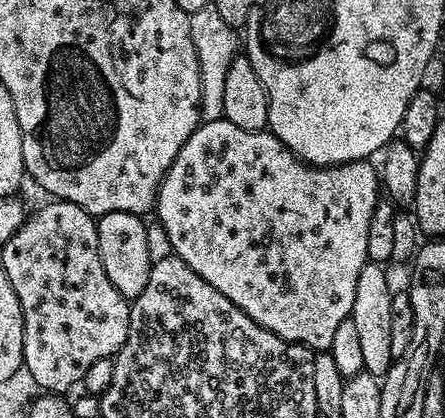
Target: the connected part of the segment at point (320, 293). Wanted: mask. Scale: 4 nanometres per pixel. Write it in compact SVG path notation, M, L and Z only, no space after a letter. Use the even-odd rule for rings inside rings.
M216 116L212 122L204 121L189 136L167 170L163 183L159 185L159 195L155 197L154 213L159 213L158 225L169 236L174 257L185 260L197 276L201 276L217 292L221 292L237 308L244 310L258 326L265 327L287 343L308 346L312 352L330 351L334 332L341 322L351 316L353 300L357 296L357 280L368 265L369 224L373 220L375 206L381 201L381 174L371 167L370 161L346 162L340 166L309 166L285 145L276 134L267 130L246 130L237 128L227 118Z

